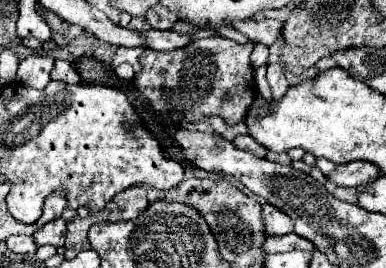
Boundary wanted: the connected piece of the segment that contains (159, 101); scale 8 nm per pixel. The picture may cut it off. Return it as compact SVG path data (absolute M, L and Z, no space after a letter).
M222 36L200 38L194 40L188 48L184 46L170 52L156 52L146 48L138 58L142 70L134 76L134 86L162 116L182 114L184 122L198 122L200 118L220 116L228 124L238 124L244 120L256 96L254 68L250 64L252 48L254 42L238 44Z

